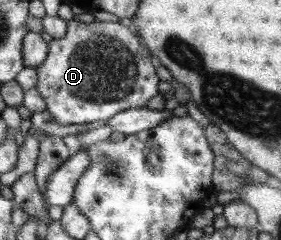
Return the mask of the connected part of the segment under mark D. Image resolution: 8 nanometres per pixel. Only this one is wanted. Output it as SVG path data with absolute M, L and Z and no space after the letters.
M72 18L66 21L66 34L48 43L46 59L35 69L37 83L34 88L45 102L46 110L59 125L106 121L119 111L146 107L145 103L158 94L156 62L149 55L145 53L138 37L119 22L93 20L83 23Z

